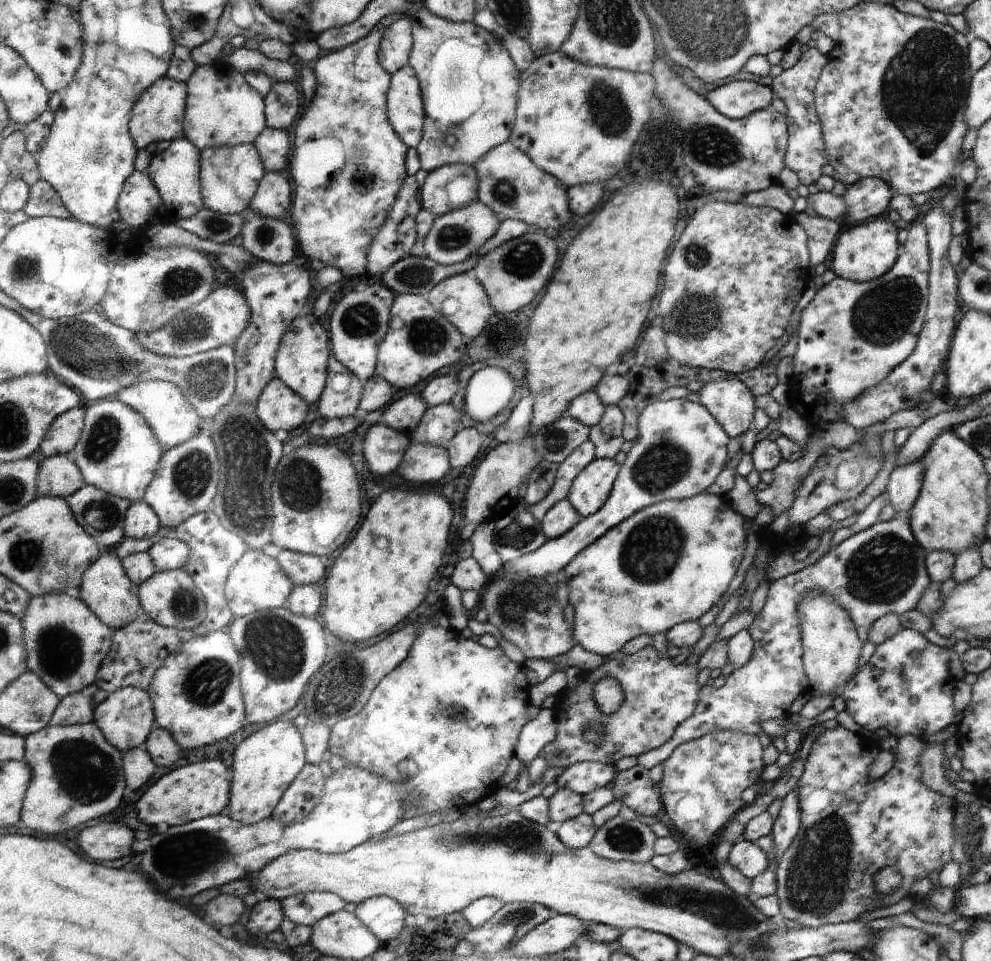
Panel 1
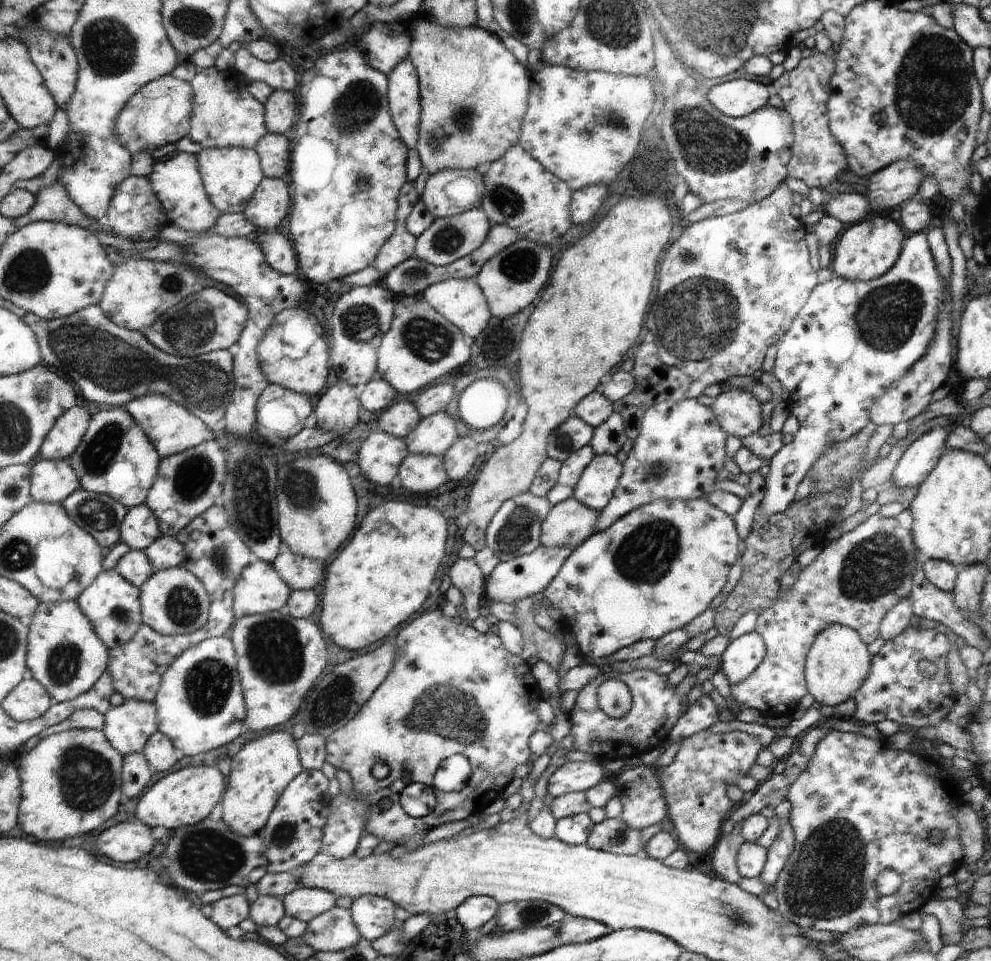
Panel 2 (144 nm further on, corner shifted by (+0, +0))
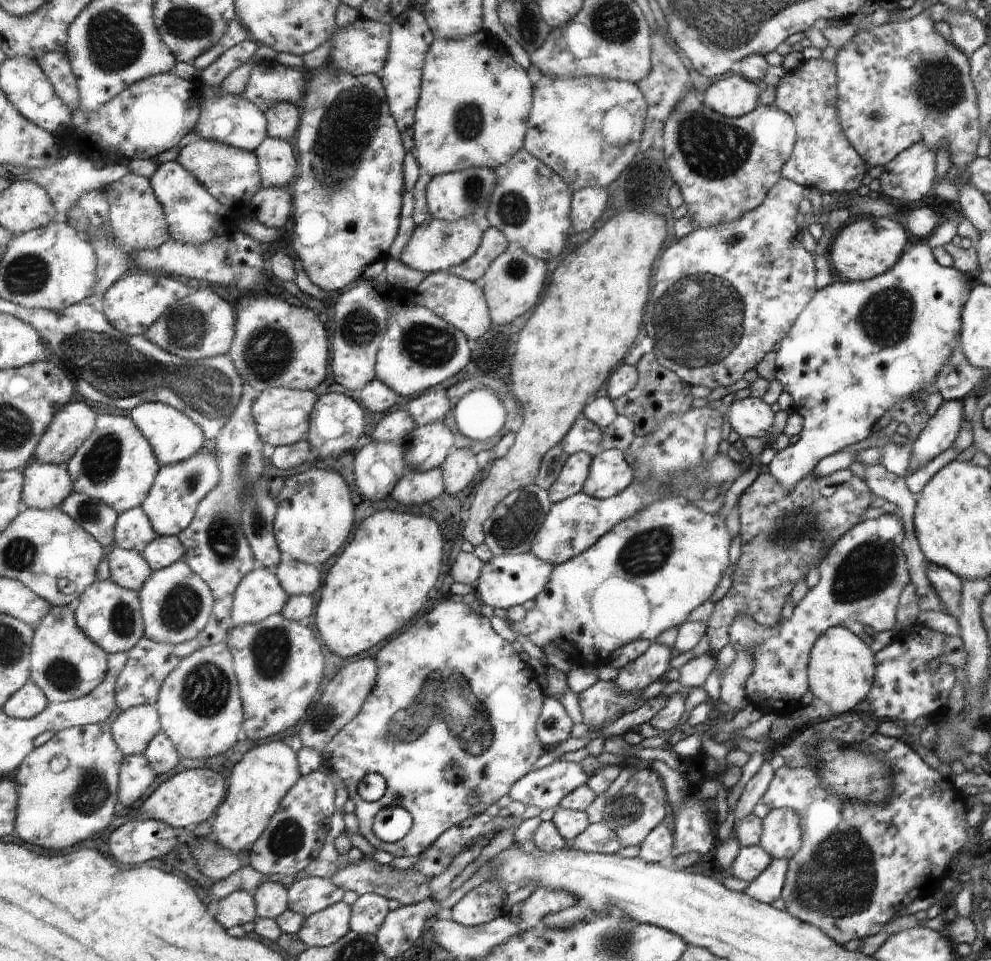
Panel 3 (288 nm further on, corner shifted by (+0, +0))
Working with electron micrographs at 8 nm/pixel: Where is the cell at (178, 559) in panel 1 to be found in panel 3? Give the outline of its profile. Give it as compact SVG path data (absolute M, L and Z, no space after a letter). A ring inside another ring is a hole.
M159 536L143 552L143 556L147 558L147 562L151 564L151 568L155 572L167 570L169 566L181 562L185 554L187 554L187 550L185 550L179 536Z

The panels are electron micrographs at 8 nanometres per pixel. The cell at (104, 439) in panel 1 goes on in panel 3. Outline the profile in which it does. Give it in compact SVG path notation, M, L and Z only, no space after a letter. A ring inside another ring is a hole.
M103 414L97 420L95 434L83 444L83 448L69 462L71 476L75 478L75 492L93 496L95 500L103 500L117 508L121 514L141 508L161 470L159 456L155 448L139 430L131 416Z

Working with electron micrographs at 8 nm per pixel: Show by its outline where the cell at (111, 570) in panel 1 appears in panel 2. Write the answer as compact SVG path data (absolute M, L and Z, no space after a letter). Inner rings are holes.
M117 566L111 570L103 570L95 584L91 584L81 596L79 604L87 618L95 622L95 628L99 630L99 636L109 644L113 650L115 646L121 646L135 638L139 628L143 626L143 602L141 602L143 590L135 584L131 584L121 572L117 572Z

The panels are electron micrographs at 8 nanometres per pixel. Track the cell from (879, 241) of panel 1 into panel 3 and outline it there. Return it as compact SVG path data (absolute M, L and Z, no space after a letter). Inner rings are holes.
M851 218L847 226L843 226L829 244L827 258L831 266L849 282L867 282L871 278L881 276L881 272L893 268L899 254L905 252L903 246L907 242L907 234L901 224L889 220L889 218Z

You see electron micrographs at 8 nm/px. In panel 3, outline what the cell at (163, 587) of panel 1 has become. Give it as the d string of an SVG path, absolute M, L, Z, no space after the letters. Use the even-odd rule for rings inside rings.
M183 560L167 570L155 572L141 590L141 602L147 638L161 644L183 644L195 640L207 628L215 610L215 594L211 586Z

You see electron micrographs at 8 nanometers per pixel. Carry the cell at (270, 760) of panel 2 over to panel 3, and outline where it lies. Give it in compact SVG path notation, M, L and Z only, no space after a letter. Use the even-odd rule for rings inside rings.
M275 740L251 748L231 770L231 780L229 780L231 786L227 800L219 808L219 816L215 818L215 822L209 824L211 828L215 828L219 844L237 854L251 852L259 842L259 838L263 838L267 826L271 826L271 820L279 812L283 798L287 798L291 788L301 778L303 772L301 772L299 752L295 752L289 746L289 742Z

